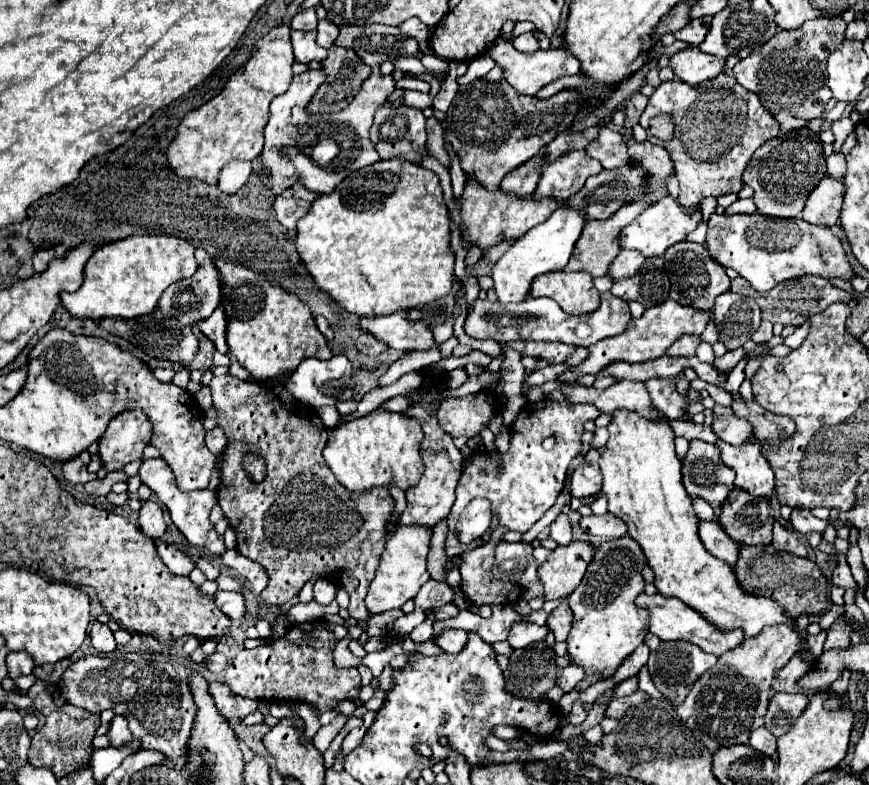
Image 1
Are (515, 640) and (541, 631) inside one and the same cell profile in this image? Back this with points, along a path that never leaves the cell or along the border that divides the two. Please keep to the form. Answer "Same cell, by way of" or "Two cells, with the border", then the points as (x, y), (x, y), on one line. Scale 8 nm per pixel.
Same cell, by way of (528, 637)

